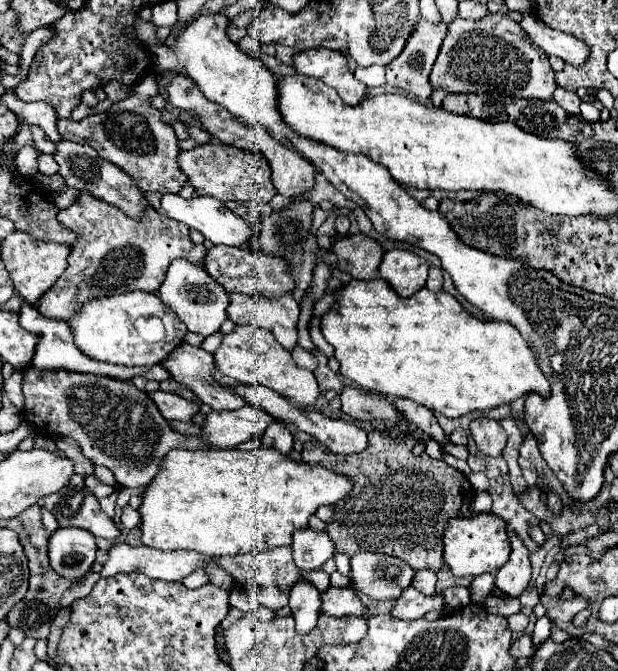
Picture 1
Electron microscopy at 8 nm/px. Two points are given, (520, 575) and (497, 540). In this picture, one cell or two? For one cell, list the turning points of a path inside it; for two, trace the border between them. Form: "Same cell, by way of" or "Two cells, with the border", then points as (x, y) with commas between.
Two cells, with the border (495, 574), (510, 559), (512, 547), (509, 533)

